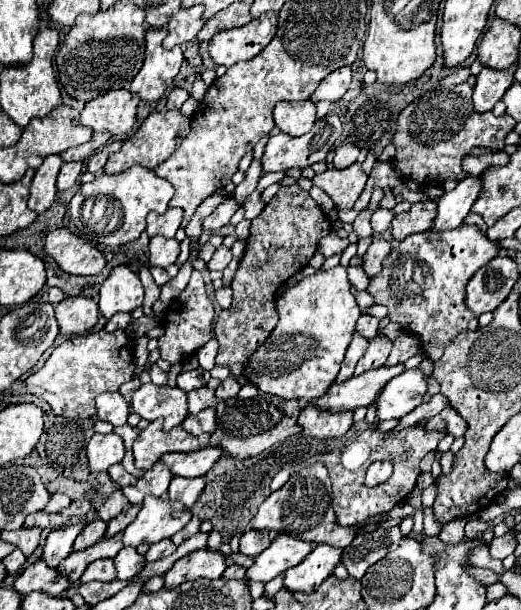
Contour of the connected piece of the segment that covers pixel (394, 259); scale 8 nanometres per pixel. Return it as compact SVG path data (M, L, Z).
M459 225L449 231L421 231L405 237L401 243L393 245L391 255L383 261L383 271L371 279L367 292L373 296L374 303L381 303L389 311L389 319L399 323L401 329L415 335L421 341L423 353L431 355L433 361L441 359L443 349L457 337L459 331L475 331L477 317L467 311L465 305L465 285L477 269L487 265L497 255L499 245L487 239L477 225Z

